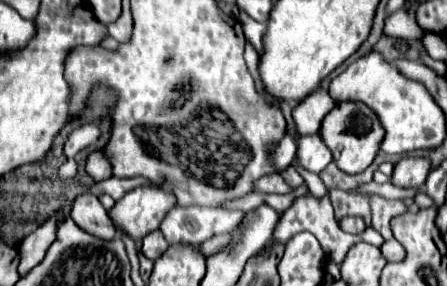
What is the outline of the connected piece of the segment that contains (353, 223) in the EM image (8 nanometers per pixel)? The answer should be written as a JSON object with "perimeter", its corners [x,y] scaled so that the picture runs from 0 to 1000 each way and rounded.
{"perimeter":[[[770,759],[756,773],[756,787],[770,815],[787,815],[787,822],[805,822],[819,801],[819,780],[805,759]]]}

